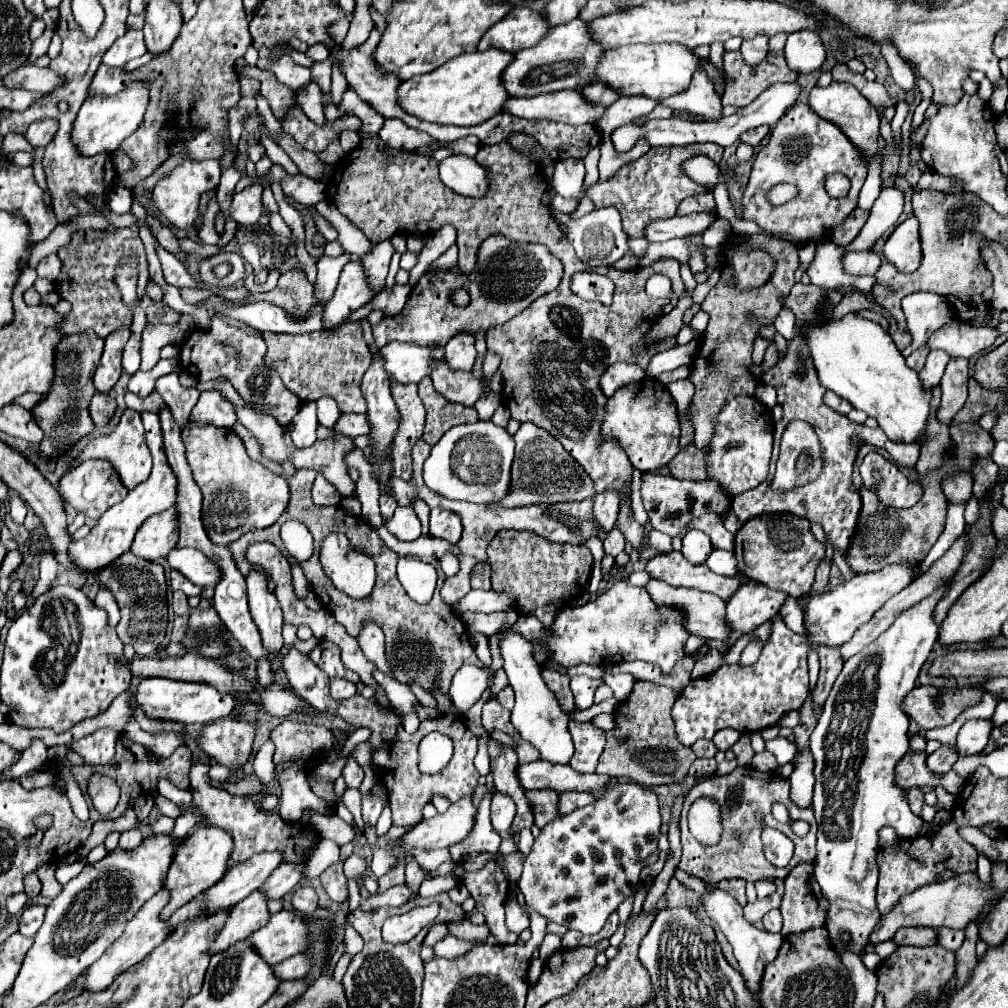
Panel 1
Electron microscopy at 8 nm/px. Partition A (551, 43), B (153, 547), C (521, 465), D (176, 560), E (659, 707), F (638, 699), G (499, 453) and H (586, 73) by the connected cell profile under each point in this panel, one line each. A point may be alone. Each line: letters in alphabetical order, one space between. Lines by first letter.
A H
B
C
D
E F
G

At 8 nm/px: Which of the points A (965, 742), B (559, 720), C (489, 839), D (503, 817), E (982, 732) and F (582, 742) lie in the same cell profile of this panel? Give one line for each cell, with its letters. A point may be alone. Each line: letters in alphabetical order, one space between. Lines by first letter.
A E
B
C
D
F

